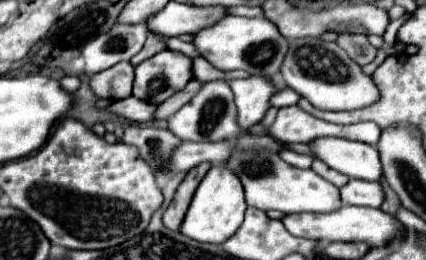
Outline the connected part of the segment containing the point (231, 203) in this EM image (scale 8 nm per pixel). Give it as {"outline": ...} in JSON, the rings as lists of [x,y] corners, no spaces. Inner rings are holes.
{"outline":[[[221,165],[211,167],[209,173],[205,175],[205,179],[201,181],[201,185],[197,187],[179,231],[185,237],[195,239],[199,243],[223,243],[241,227],[245,209],[247,209],[247,205],[243,199],[243,189],[241,189],[241,183],[237,181],[237,177],[233,177],[233,173],[229,173]]]}

